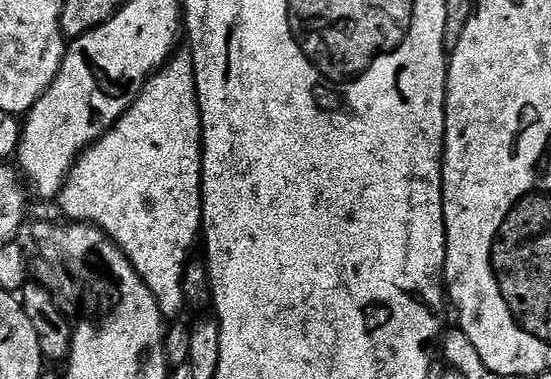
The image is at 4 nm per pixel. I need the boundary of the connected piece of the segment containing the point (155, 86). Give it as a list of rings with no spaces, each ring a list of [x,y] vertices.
[[[177,51],[167,64],[149,76],[140,97],[125,110],[122,119],[77,156],[58,197],[60,208],[69,221],[95,225],[124,251],[124,257],[154,294],[165,318],[176,316],[186,308],[182,290],[184,265],[189,263],[192,247],[198,244],[204,218],[204,202],[200,194],[202,133],[196,75],[191,55],[183,51]]]

